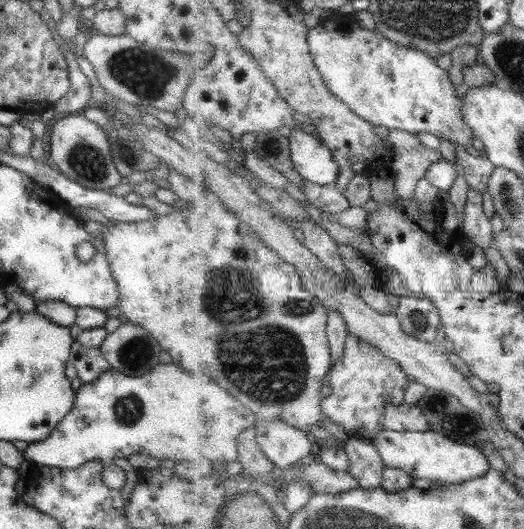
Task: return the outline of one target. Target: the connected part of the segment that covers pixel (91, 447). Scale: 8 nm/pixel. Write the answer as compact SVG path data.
M163 361L135 378L109 368L93 382L81 383L74 393L71 410L59 419L47 438L28 443L22 450L27 466L34 463L75 469L84 462L106 463L127 459L131 454L147 454L170 463L209 459L231 473L240 457L238 436L257 423L255 413L225 392L214 378L189 374Z

